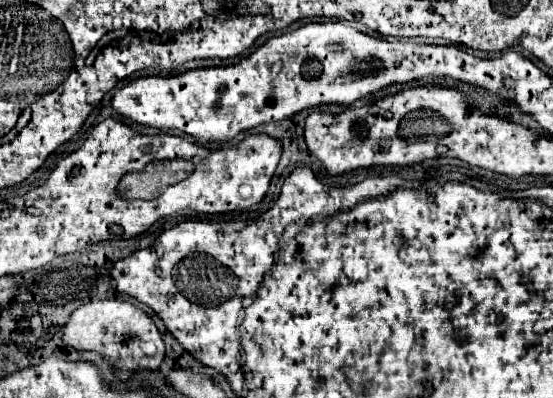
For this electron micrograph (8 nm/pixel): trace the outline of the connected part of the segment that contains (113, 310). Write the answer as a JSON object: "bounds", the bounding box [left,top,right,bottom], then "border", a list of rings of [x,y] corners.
{"bounds":[63,300,165,372],"border":[[[99,300],[77,308],[63,330],[63,345],[75,350],[92,350],[103,356],[109,364],[125,372],[157,370],[163,362],[165,346],[151,316],[129,302]]]}

